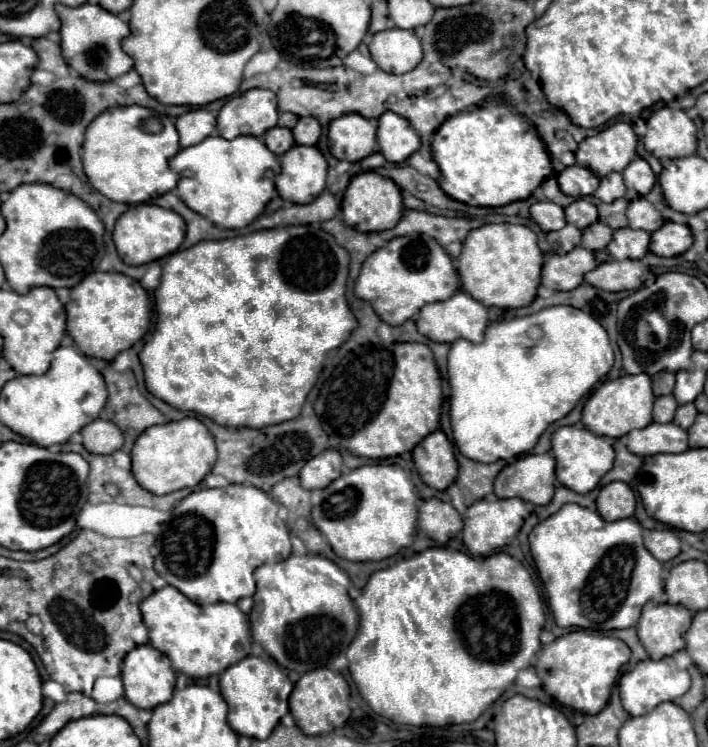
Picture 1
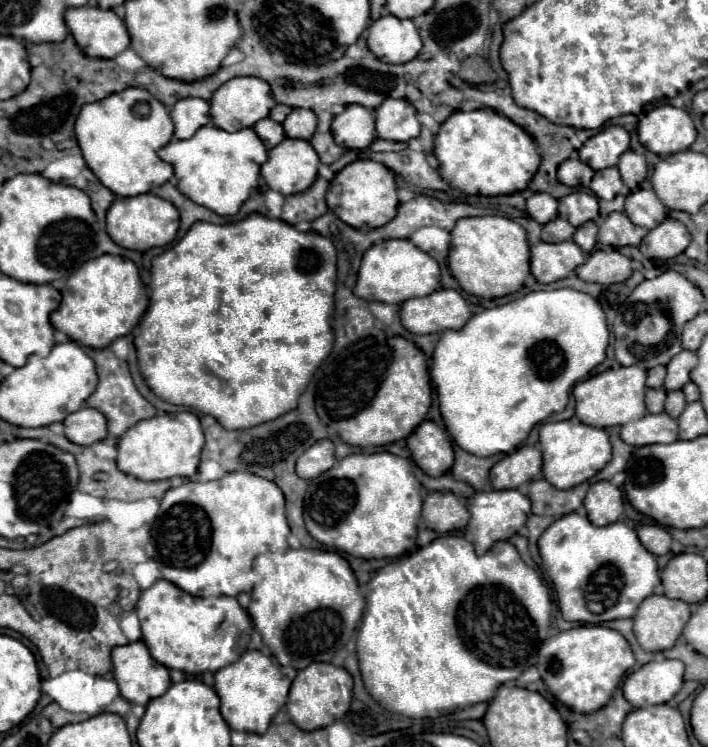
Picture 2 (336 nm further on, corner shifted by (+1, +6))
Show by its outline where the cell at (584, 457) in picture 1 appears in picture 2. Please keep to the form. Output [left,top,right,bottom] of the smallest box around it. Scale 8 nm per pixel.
[540,416,612,488]

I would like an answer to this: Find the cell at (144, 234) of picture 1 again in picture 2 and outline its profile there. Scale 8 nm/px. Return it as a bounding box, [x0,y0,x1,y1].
[106,194,180,252]

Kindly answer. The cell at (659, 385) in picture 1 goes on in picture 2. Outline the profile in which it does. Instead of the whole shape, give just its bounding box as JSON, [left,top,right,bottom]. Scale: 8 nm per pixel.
[648,366,666,388]

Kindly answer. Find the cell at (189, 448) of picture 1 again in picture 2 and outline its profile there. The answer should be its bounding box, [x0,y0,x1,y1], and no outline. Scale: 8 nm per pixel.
[118,412,204,480]

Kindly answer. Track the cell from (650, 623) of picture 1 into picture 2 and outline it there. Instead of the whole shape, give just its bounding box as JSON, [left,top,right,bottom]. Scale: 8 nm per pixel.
[634,596,690,652]

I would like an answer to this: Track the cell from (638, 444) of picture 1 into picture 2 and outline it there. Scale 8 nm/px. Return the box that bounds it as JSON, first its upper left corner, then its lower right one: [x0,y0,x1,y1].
[620,412,678,446]

